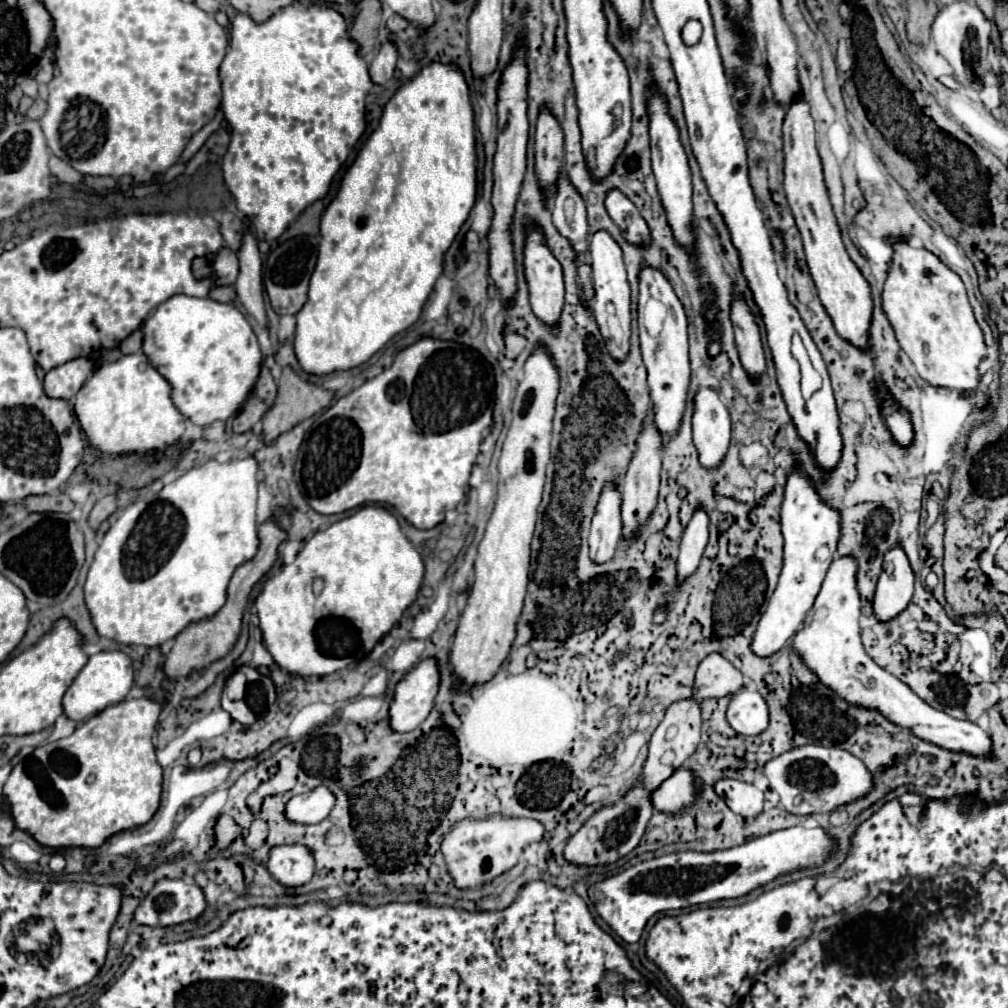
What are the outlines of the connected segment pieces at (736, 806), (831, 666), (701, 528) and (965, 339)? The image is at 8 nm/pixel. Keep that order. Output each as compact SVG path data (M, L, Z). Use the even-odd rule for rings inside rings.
M723 778L717 780L713 786L715 794L721 796L727 806L741 816L757 816L763 810L763 792L759 792L755 786L733 780L733 778Z
M835 556L833 564L829 566L823 588L813 608L809 610L803 628L793 636L791 646L801 654L803 662L819 676L819 680L847 702L881 710L891 722L911 728L915 736L933 742L941 748L969 754L989 754L991 740L981 726L949 718L945 712L927 706L901 680L885 672L869 658L861 644L861 600L857 590L857 570L859 562L855 556Z
M699 504L695 508L695 512L685 528L683 540L681 540L679 560L677 560L677 584L697 572L707 542L709 542L709 514Z
M905 242L895 244L895 256L893 256L893 262L889 266L889 276L887 276L885 288L883 288L883 310L885 310L893 330L897 334L899 346L909 356L917 374L927 384L975 396L975 408L989 406L989 394L979 390L979 382L981 382L979 364L985 358L987 344L983 338L983 330L977 324L973 308L967 300L965 286L953 270L949 270L935 254L927 252L925 248L917 250Z

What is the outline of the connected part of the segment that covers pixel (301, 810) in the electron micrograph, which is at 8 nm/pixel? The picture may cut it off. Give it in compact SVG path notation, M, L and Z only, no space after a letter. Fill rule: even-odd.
M321 784L305 794L293 796L287 802L285 816L293 822L317 824L329 816L333 806L335 806L335 794L329 790L329 786Z

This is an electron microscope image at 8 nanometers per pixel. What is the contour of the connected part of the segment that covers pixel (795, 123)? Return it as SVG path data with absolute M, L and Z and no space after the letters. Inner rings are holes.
M803 96L795 98L785 112L783 154L785 154L785 194L789 200L789 208L795 216L797 228L803 236L807 266L817 286L819 300L823 302L827 314L831 316L837 334L843 340L847 340L849 344L861 350L869 350L871 348L869 326L873 318L871 288L869 288L869 282L859 272L859 268L851 262L851 258L845 252L841 232L839 232L839 226L833 216L833 210L827 198L827 190L823 184L821 160L817 154L817 144L815 144L815 122L811 118L811 106Z

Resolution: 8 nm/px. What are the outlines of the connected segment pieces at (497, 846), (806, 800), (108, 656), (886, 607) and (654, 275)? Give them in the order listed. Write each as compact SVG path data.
M487 816L477 820L457 822L449 834L443 836L441 852L449 866L449 872L459 888L481 888L491 882L495 876L513 868L523 852L523 848L543 836L543 824L533 818L517 818L517 816Z
M807 744L791 748L771 758L763 766L763 774L769 780L769 790L779 794L783 808L791 814L831 812L837 806L849 804L871 790L871 774L865 764L851 752L837 746L827 748L819 744Z
M99 652L95 656L89 656L89 662L83 666L83 670L79 672L79 676L73 680L73 684L67 688L63 696L65 714L75 722L89 720L91 716L97 716L99 712L103 712L107 706L121 702L129 694L133 682L135 682L133 660L127 654Z
M889 548L883 558L883 572L873 600L873 610L879 620L889 620L907 608L913 596L913 580L913 568L903 548Z
M645 266L639 274L639 338L643 362L647 366L647 380L657 428L663 434L675 434L677 426L681 424L689 388L687 316L665 274L651 266Z

